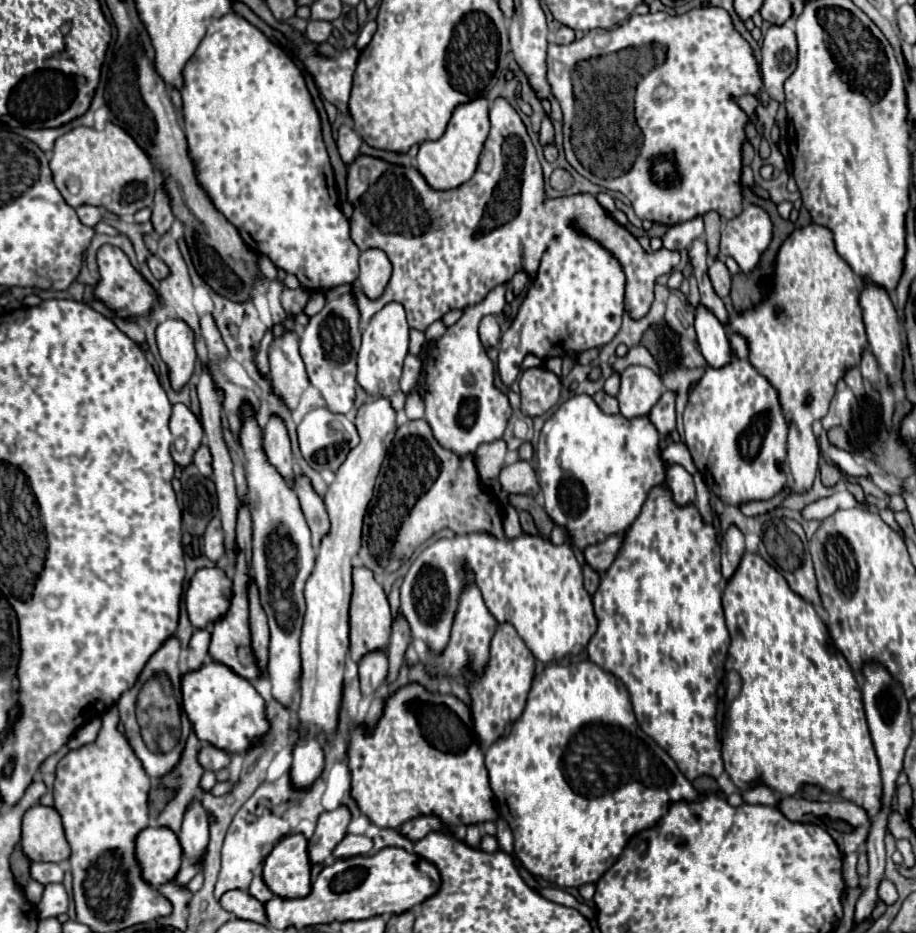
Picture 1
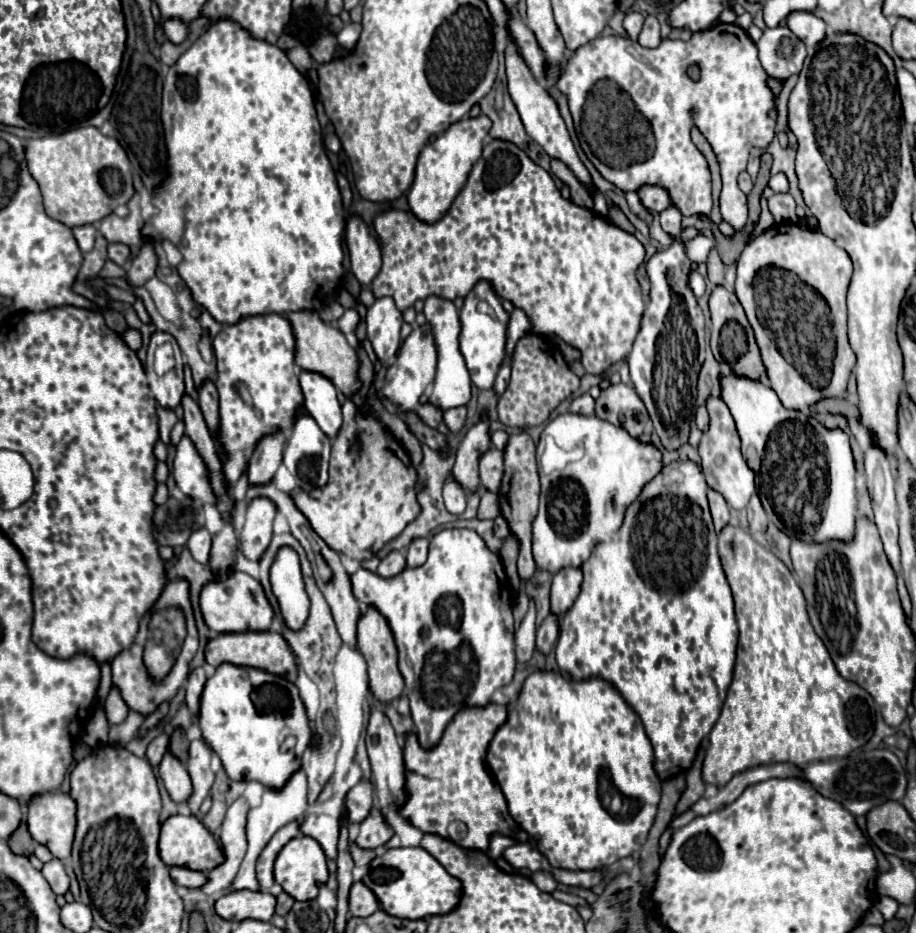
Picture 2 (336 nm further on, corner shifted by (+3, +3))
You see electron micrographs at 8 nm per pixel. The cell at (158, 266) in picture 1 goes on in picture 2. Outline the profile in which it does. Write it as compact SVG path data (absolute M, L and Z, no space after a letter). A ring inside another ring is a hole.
M108 244L108 258L118 266L124 266L128 262L128 256L130 248L126 244Z

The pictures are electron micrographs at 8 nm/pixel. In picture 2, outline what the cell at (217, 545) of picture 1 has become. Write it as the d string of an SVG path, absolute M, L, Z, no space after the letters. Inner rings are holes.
M204 528L192 532L192 536L188 538L188 550L192 552L194 560L200 564L208 564L210 546L212 546L212 536Z

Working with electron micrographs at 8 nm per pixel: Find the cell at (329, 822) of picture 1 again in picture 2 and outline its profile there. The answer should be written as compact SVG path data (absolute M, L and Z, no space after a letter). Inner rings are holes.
M360 780L346 796L348 822L362 822L372 810L372 782Z

